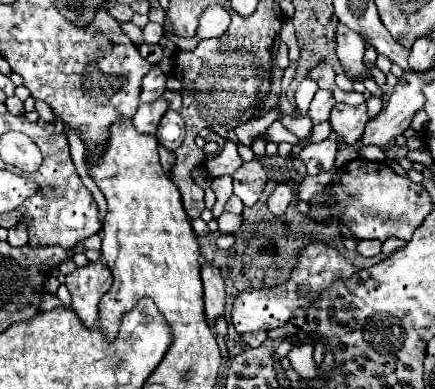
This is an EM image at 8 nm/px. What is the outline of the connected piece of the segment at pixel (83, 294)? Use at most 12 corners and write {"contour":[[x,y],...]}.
{"contour":[[89,262],[65,278],[71,308],[85,328],[95,328],[99,300],[113,276]]}

